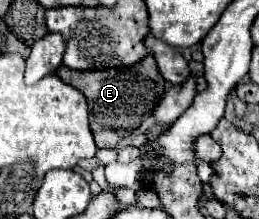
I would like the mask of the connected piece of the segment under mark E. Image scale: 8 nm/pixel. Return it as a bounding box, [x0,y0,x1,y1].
[56,54,164,148]

